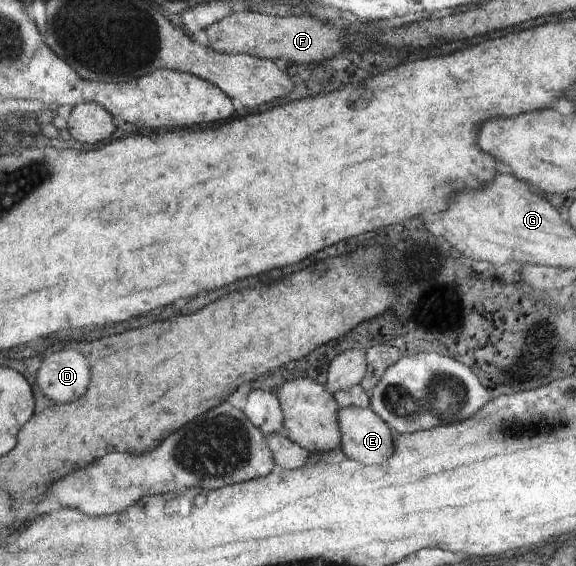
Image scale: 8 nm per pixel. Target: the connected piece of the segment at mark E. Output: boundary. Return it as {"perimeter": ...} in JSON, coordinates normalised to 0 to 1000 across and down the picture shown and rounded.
{"perimeter":[[[592,721],[594,795],[634,822],[665,822],[689,797],[686,763],[646,721]]]}

